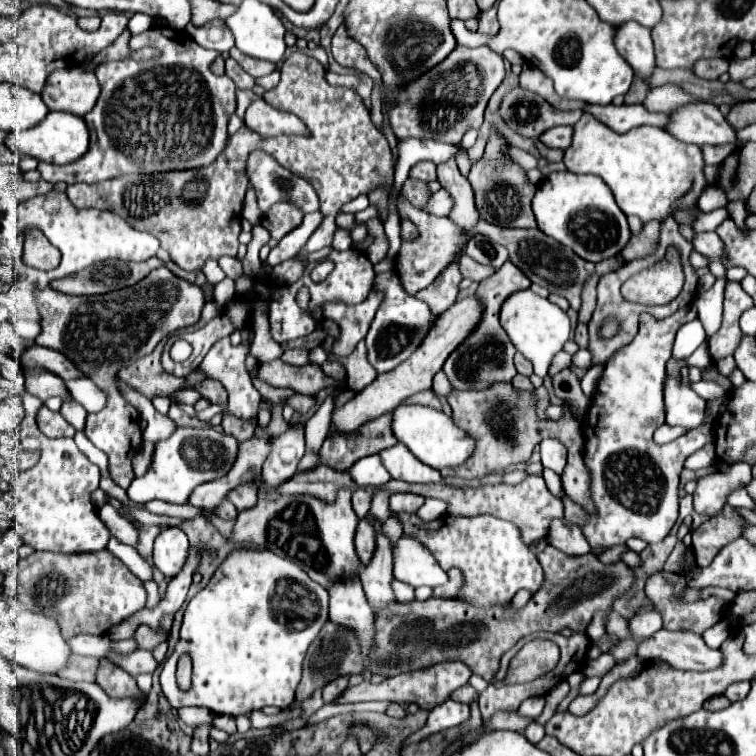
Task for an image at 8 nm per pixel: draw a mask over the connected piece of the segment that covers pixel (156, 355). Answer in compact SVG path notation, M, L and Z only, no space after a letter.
M163 341L147 357L141 357L131 365L119 369L119 379L133 385L135 389L139 389L139 393L147 395L149 399L153 399L155 395L171 395L171 391L181 389L185 385L185 379L165 373L165 369L161 367L161 353Z

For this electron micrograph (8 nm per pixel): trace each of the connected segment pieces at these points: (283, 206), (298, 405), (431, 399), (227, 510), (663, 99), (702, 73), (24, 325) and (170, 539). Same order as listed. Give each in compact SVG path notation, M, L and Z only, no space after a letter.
M287 201L275 203L263 215L263 221L261 221L261 225L271 233L269 247L275 247L289 231L293 231L295 227L299 227L301 221L303 221L303 217L305 217L305 213L297 205L291 205Z
M293 395L289 401L287 401L287 405L291 405L295 411L301 411L301 413L307 413L313 405L315 405L315 399L313 397L309 397L309 395Z
M425 391L425 393L417 393L415 397L411 397L411 399L407 399L405 401L407 405L427 405L427 407L433 407L433 409L441 409L441 401L439 401L439 397L433 393L433 391Z
M223 499L223 501L219 503L215 515L221 517L221 519L235 519L235 517L237 517L237 509L235 509L227 499Z
M663 85L663 87L649 91L647 99L643 101L643 107L651 113L669 113L669 109L677 109L677 107L681 107L693 99L695 97L683 93L675 85Z
M701 59L693 65L693 73L699 77L699 79L719 79L723 73L727 73L727 67L729 67L729 61L723 61L723 59Z
M17 321L13 327L15 327L15 331L17 331L19 337L23 337L23 339L27 339L31 343L35 343L35 339L37 339L37 335L41 331L41 327L39 327L37 321Z
M169 527L161 531L155 539L155 551L153 551L155 567L165 577L175 577L175 573L179 573L183 561L187 559L187 549L189 549L189 541L183 529Z

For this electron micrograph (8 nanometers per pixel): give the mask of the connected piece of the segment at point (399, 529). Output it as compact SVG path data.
M389 517L385 523L383 523L383 533L387 533L387 537L391 539L391 543L395 543L401 535L403 535L403 525L397 517Z

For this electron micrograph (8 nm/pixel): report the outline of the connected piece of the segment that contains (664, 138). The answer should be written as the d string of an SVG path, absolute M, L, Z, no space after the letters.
M583 115L579 123L573 125L573 141L571 145L565 149L563 155L563 163L569 171L573 173L593 173L599 175L613 191L617 205L621 207L621 211L625 215L637 215L641 217L643 223L657 219L663 221L669 215L673 215L679 209L695 209L697 211L697 221L693 223L695 232L715 231L716 228L729 217L726 208L719 208L711 212L705 213L697 209L697 199L703 193L703 189L707 187L707 181L703 177L703 153L697 145L689 145L683 143L675 137L671 137L667 131L659 129L659 127L635 127L627 133L615 133L613 129L609 129L607 125L603 125L601 121L597 121L591 115Z

